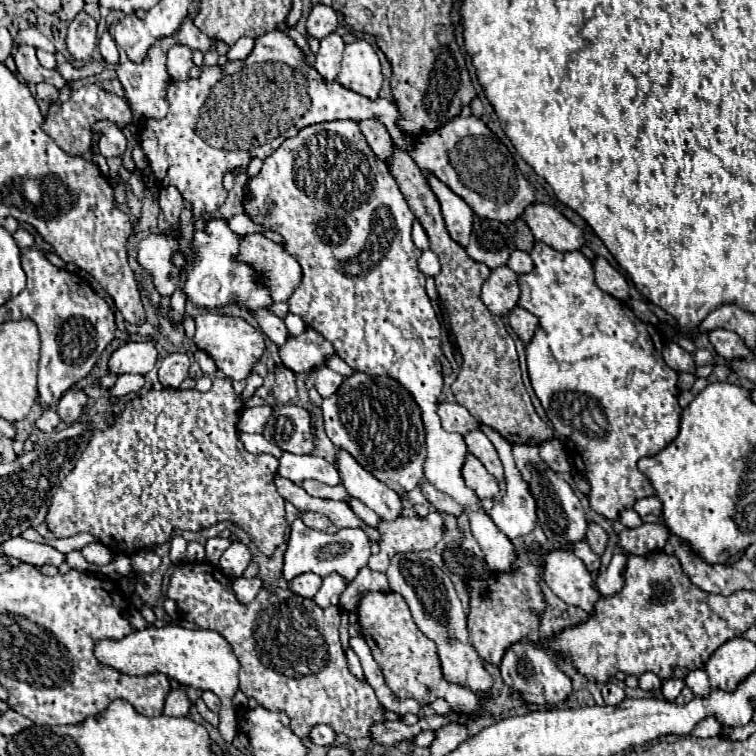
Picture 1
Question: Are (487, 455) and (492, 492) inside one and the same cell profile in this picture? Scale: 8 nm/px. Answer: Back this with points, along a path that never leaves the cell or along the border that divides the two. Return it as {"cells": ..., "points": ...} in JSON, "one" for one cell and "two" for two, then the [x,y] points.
{"cells":"two","points":[[468,452],[475,455],[483,463],[485,469],[499,480]]}

